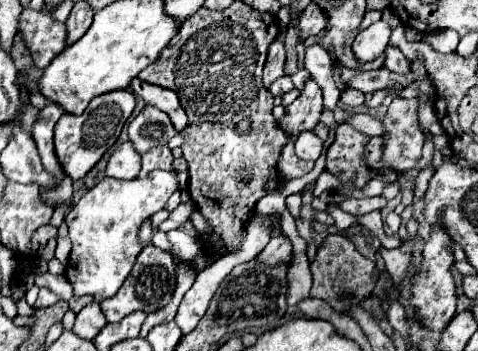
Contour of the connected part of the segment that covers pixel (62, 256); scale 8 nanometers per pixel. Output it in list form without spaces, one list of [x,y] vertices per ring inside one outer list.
[[[58,236],[56,240],[58,240],[58,246],[56,246],[56,258],[58,258],[62,264],[66,264],[66,262],[68,262],[70,248],[72,248],[72,242],[70,242],[70,238],[68,238],[68,236],[66,236],[66,238]]]

